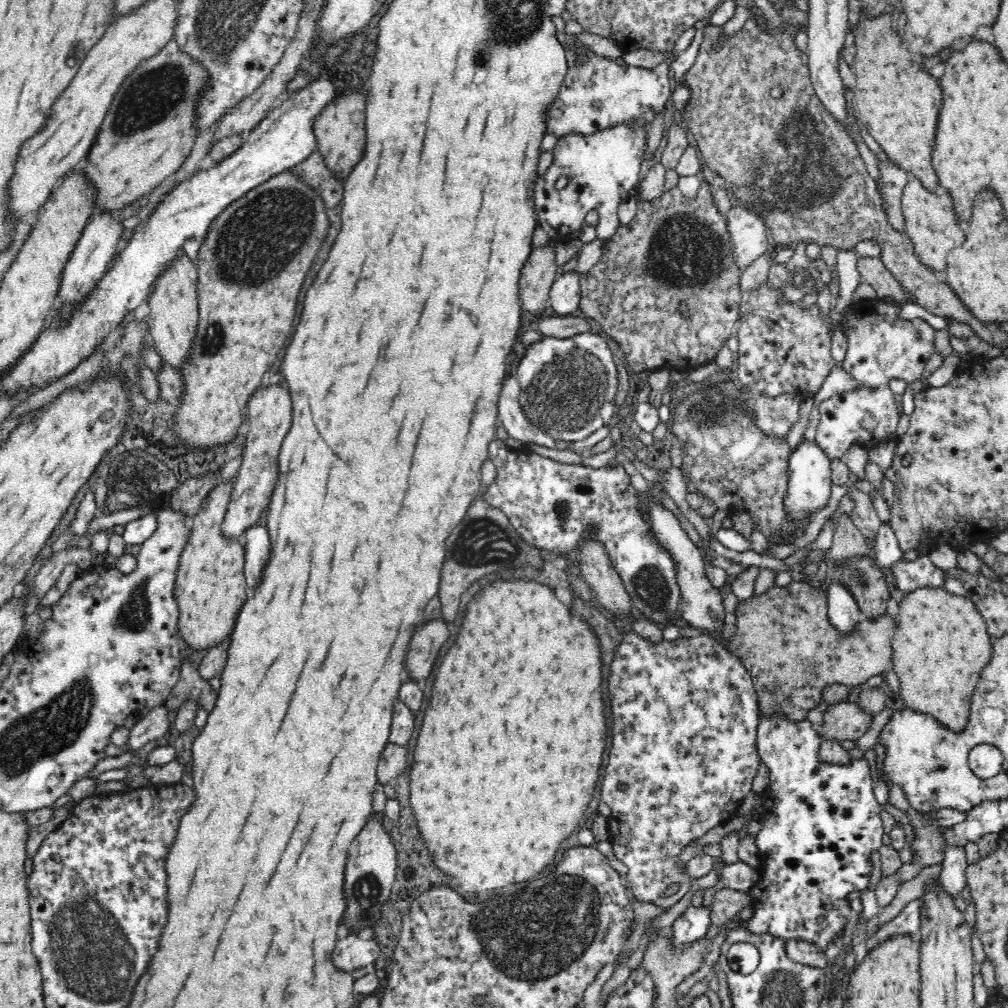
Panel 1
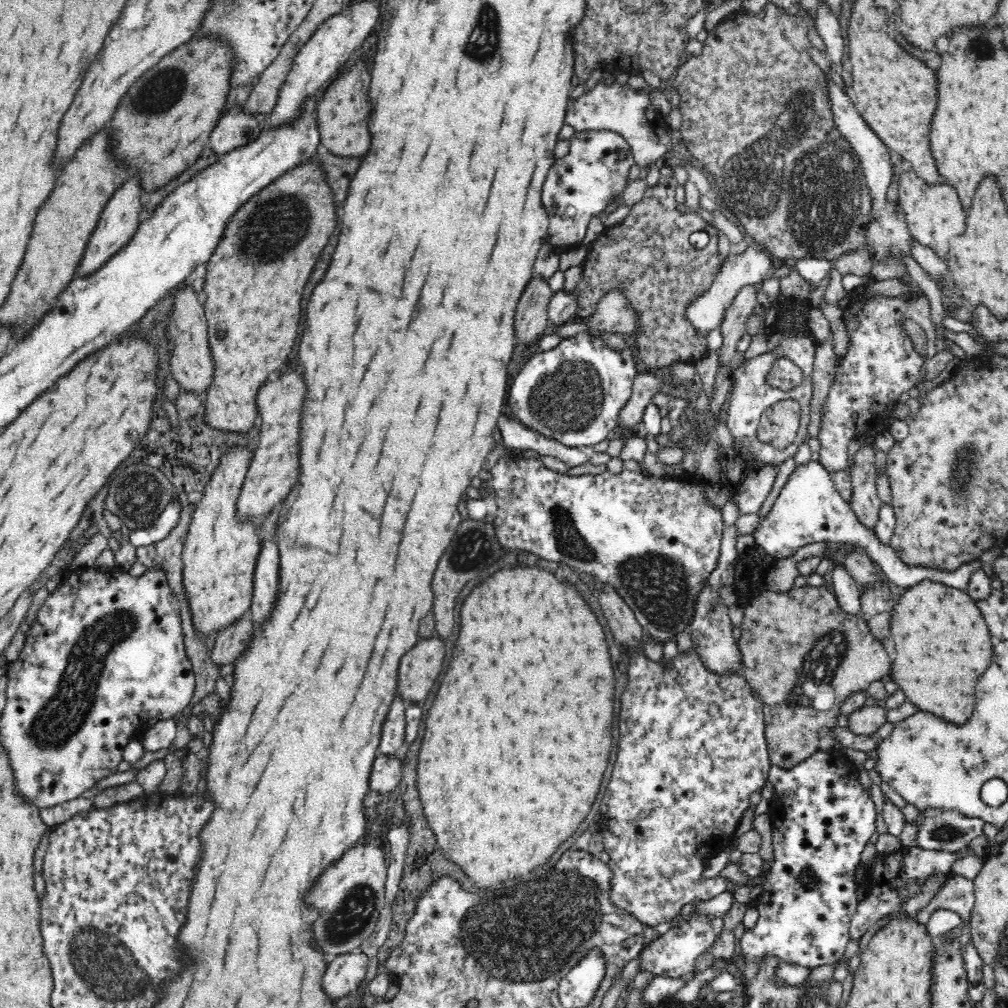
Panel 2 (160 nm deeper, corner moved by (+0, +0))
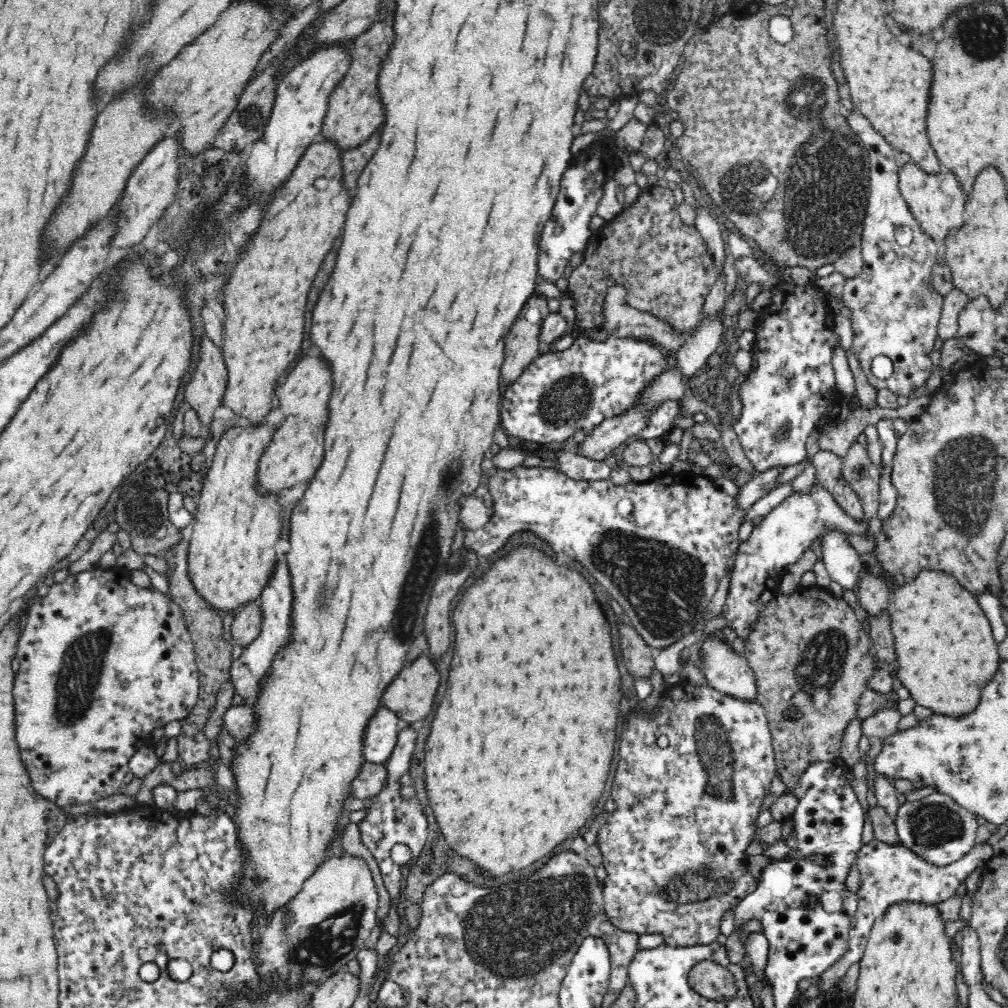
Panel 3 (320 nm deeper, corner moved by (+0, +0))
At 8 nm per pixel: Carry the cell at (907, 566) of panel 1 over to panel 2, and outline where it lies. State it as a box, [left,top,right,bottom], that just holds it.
[733,461,983,604]

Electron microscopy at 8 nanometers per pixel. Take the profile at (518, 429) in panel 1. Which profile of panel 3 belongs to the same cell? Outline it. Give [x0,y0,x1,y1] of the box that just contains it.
[556,451,612,481]

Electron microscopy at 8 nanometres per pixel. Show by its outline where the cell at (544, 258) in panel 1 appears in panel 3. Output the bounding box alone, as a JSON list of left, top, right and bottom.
[500,293,548,387]

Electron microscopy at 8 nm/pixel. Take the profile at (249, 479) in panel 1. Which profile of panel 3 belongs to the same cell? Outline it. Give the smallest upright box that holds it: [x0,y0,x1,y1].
[258,356,334,492]

